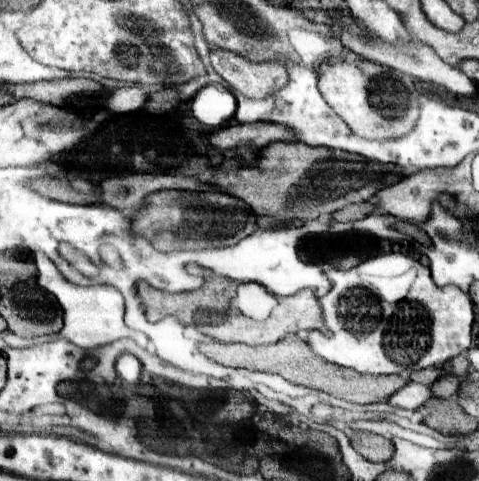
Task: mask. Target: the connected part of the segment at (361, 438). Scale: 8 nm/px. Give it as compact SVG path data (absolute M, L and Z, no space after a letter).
M354 431L350 435L350 443L364 459L374 461L374 463L384 463L394 453L392 441L374 433L366 433L366 431Z

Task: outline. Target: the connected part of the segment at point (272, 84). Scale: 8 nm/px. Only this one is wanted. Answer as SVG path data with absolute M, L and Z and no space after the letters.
M210 49L214 71L238 93L250 99L262 99L288 83L286 67L280 61L252 63L228 49Z

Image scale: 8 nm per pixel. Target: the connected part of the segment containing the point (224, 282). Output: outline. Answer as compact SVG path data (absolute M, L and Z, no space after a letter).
M204 271L202 277L206 279L206 283L202 285L202 289L198 291L188 291L188 293L166 293L160 289L150 287L148 283L138 283L138 293L146 305L146 317L150 321L158 321L162 317L166 317L168 313L176 315L182 323L186 325L194 325L198 331L202 331L204 335L210 335L212 339L220 341L220 343L246 343L246 345L262 345L262 343L276 343L278 339L284 339L284 335L288 333L298 333L302 329L312 331L312 329L324 329L324 317L322 317L322 307L318 297L304 289L292 297L278 297L278 305L274 309L274 313L264 319L264 321L256 321L250 317L244 317L234 305L234 291L236 291L236 283L230 279L220 279L216 273L212 271Z

